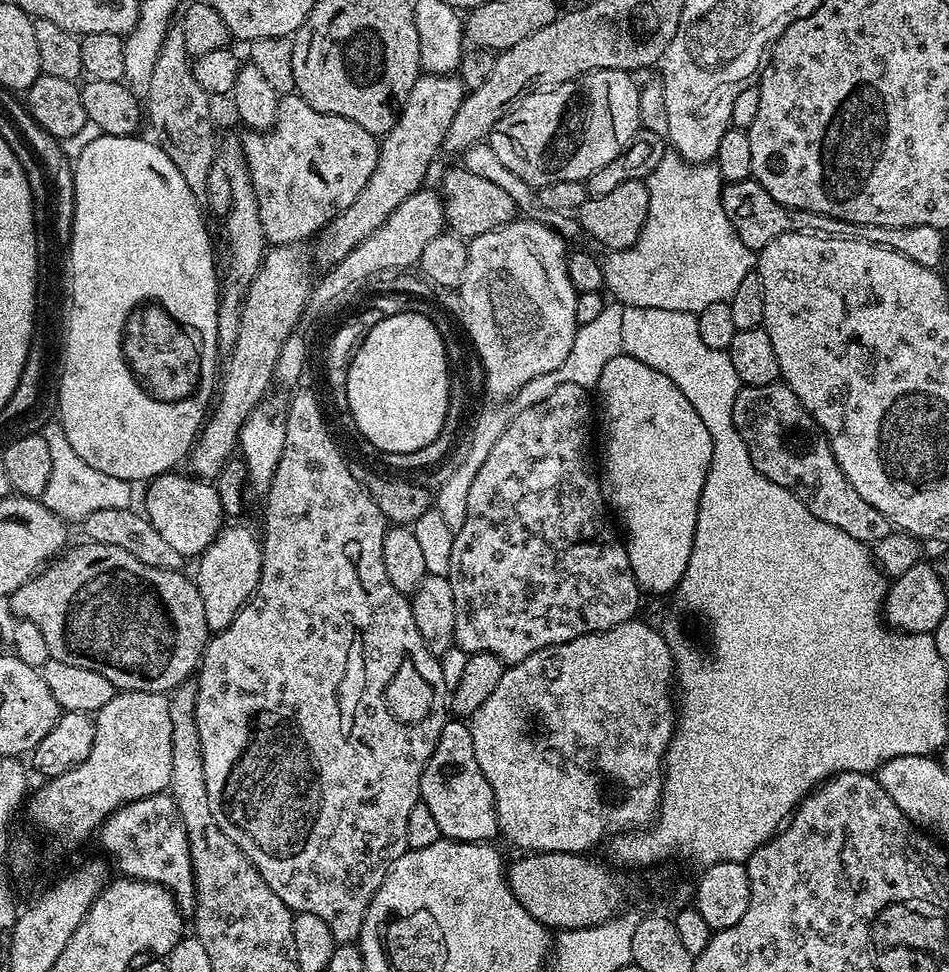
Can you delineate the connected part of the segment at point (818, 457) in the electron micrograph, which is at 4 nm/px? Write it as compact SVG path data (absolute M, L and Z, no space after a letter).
M787 384L741 387L738 398L734 398L734 426L738 426L738 434L742 434L742 442L746 442L750 462L754 462L756 469L770 478L770 482L790 490L814 518L822 518L822 522L846 530L846 534L869 546L894 531L890 521L850 486L834 458L828 436Z

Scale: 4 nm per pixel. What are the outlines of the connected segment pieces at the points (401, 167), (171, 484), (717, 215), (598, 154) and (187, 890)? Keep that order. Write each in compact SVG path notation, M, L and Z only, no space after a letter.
M422 74L414 82L406 102L400 106L400 114L396 117L396 125L379 141L380 153L374 166L374 174L370 174L370 182L362 186L362 194L346 206L342 214L338 214L329 222L315 241L316 260L324 266L335 266L344 263L346 254L362 243L374 230L378 230L410 198L410 194L425 187L428 171L432 168L432 159L441 155L446 138L446 130L450 130L450 122L454 122L454 114L458 114L458 106L462 106L466 89L459 75L431 76Z
M179 471L163 472L157 479L151 481L144 492L143 515L152 521L154 530L162 534L162 539L170 542L170 547L183 552L185 557L196 558L208 549L216 540L217 531L226 524L224 507L218 502L215 487L208 488L203 479L191 478L183 480Z
M666 154L662 162L648 175L650 210L646 226L638 234L638 242L621 252L608 252L603 257L604 288L607 295L625 308L642 306L654 310L682 310L699 314L714 302L728 302L734 290L754 270L753 249L738 238L726 210L722 206L724 184L720 171L712 162L693 162L679 154Z
M598 70L587 72L576 80L566 82L548 92L529 92L511 110L504 115L488 135L486 143L492 147L494 154L522 178L522 182L539 190L550 182L570 182L583 180L587 182L594 170L602 170L606 162L614 162L634 138L642 126L640 123L640 88L627 72L618 70Z
M171 795L147 796L129 804L123 804L113 812L98 829L100 844L112 852L121 877L129 880L149 880L167 888L180 906L181 913L188 914L196 906L196 879L190 858L190 846L186 830L182 826L180 811Z

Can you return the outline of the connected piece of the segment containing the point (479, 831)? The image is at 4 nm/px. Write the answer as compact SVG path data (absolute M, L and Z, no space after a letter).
M449 718L442 726L434 754L430 754L422 770L420 798L438 821L441 837L475 844L497 839L500 827L496 817L494 790L490 782L486 782L482 766L478 766L472 730L463 719Z

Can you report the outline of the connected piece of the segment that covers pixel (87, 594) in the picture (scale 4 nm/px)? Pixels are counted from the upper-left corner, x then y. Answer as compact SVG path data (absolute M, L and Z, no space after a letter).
M83 543L77 548L69 547L12 592L13 617L38 626L53 660L95 670L110 678L121 692L171 693L199 669L200 657L210 639L206 610L195 579L187 580L183 571L146 566L146 562L138 562L134 554L122 550L122 546Z

